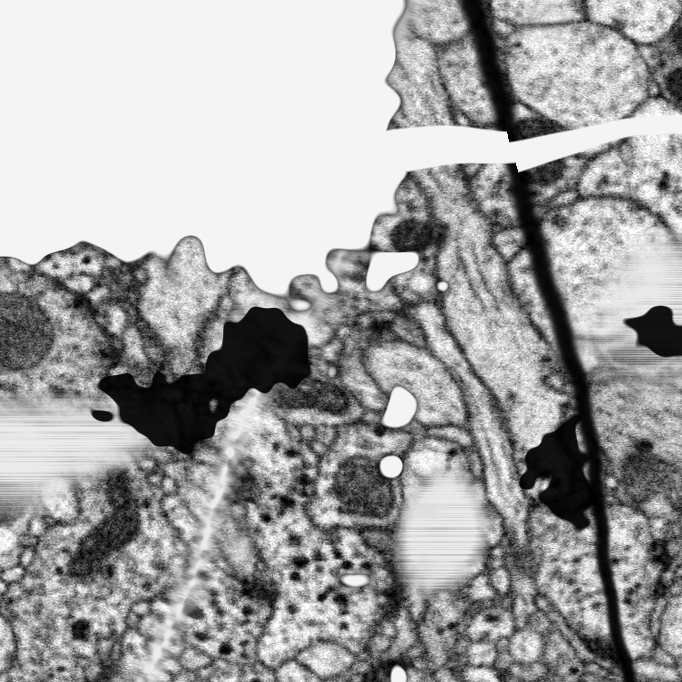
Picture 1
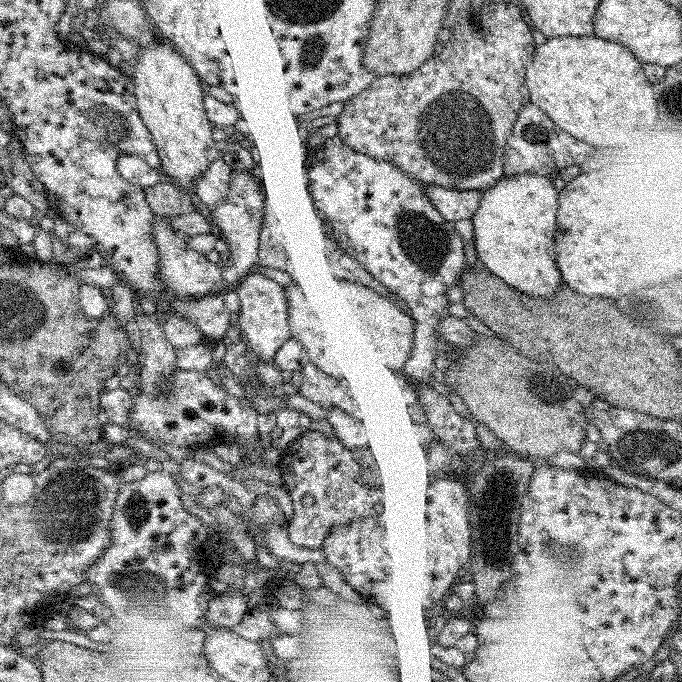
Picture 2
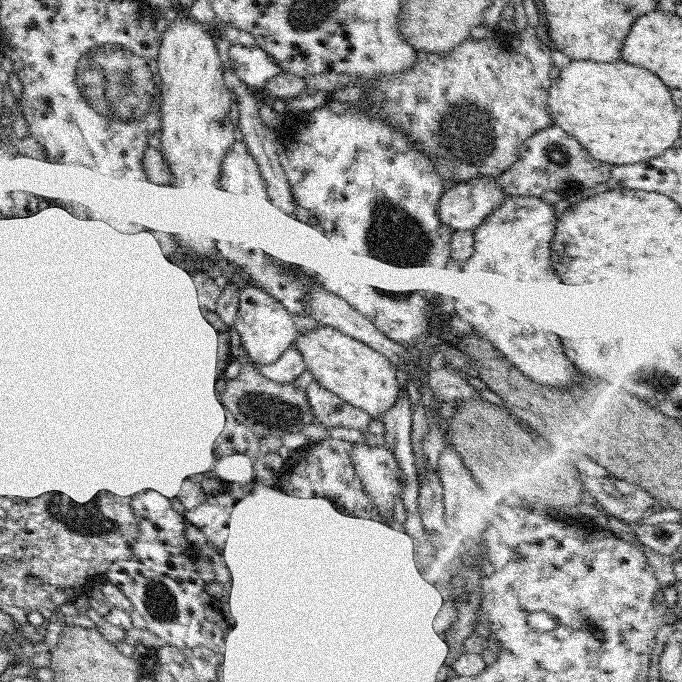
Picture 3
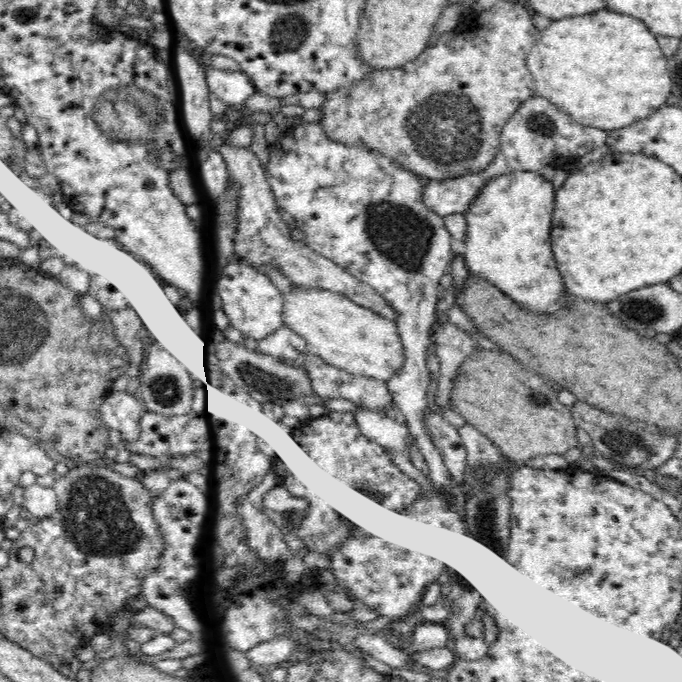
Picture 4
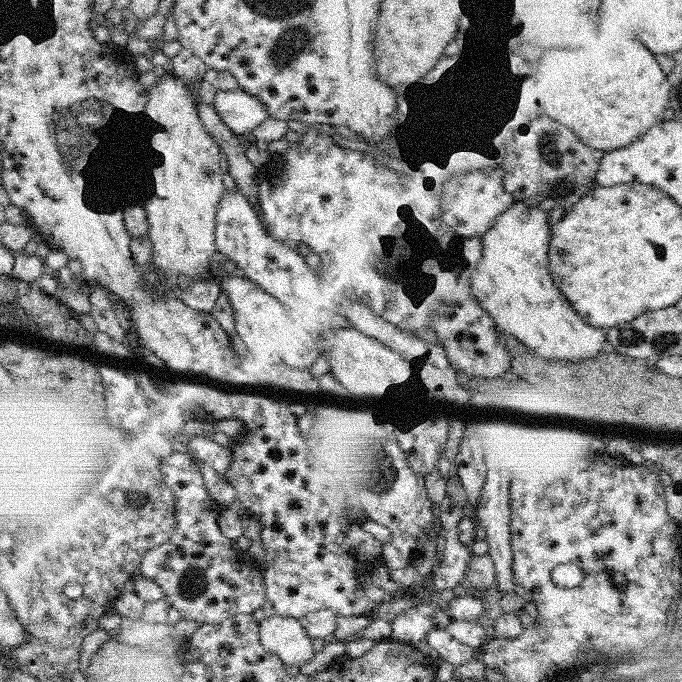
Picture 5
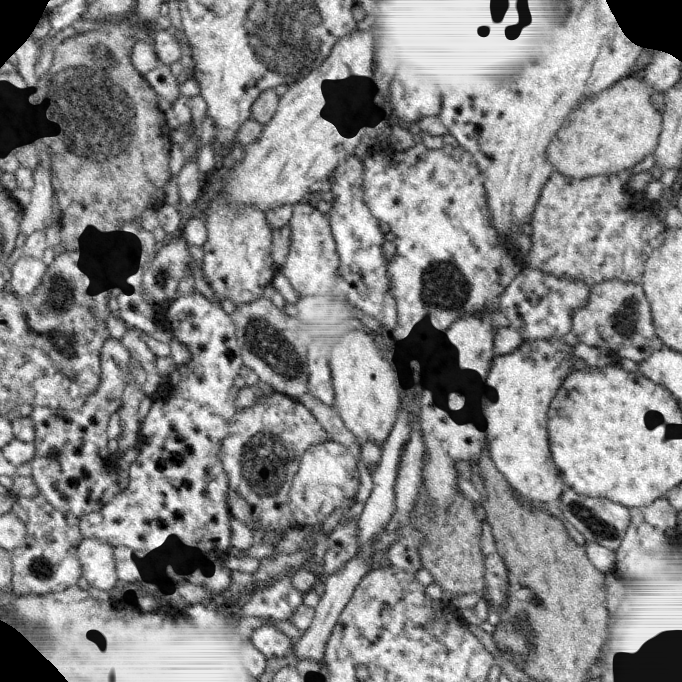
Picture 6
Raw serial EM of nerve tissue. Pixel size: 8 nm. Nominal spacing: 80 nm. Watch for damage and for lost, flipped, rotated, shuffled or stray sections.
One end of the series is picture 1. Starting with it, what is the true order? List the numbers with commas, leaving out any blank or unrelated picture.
1, 6, 5, 3, 4, 2

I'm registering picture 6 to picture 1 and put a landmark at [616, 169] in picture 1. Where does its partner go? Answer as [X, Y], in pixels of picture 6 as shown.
[680, 374]

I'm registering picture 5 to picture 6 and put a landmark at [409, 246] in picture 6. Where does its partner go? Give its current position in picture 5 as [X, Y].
[330, 244]

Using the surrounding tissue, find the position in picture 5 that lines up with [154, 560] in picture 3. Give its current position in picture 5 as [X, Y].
[184, 534]

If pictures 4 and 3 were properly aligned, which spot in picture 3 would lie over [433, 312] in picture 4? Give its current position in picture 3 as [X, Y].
[420, 346]

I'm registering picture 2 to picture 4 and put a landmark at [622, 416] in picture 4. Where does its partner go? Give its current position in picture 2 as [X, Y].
[639, 418]

